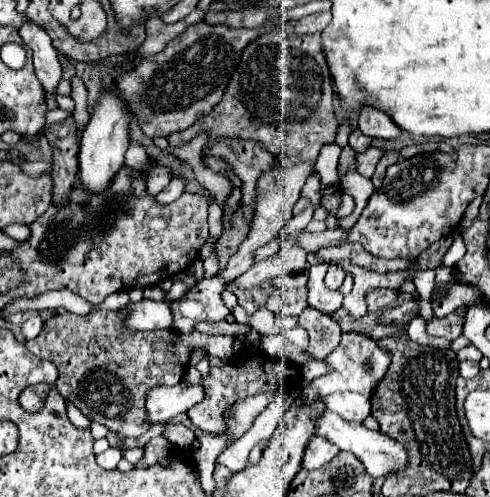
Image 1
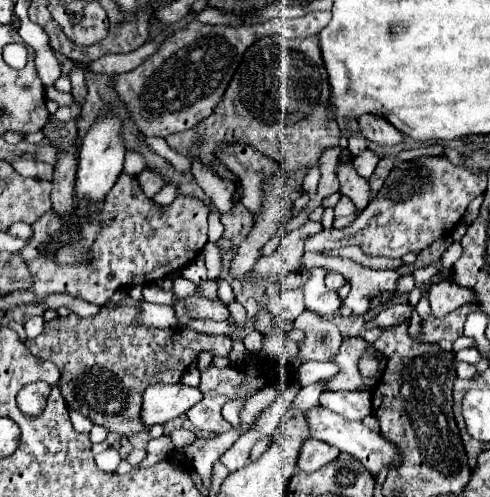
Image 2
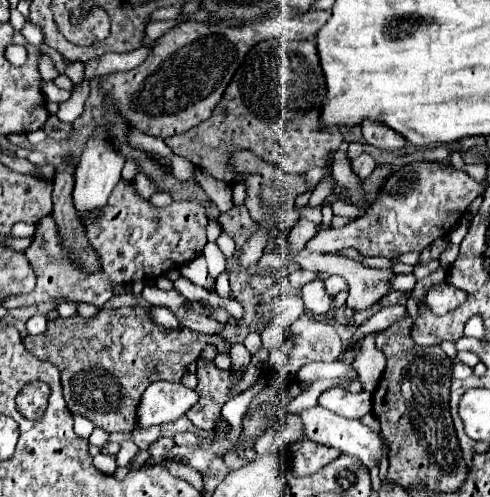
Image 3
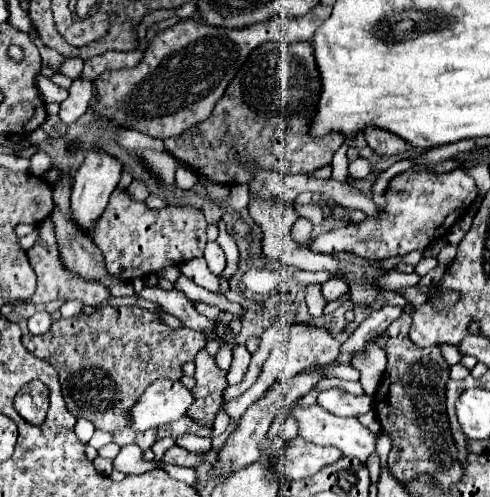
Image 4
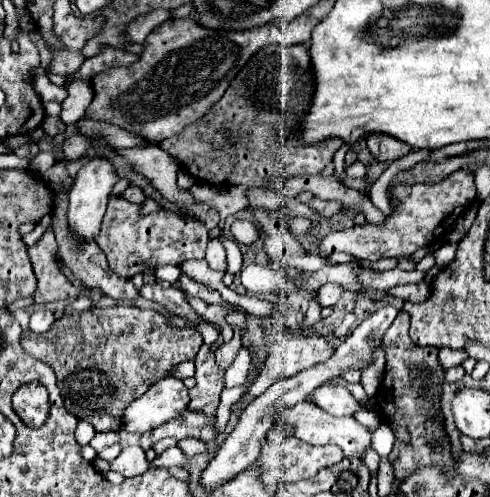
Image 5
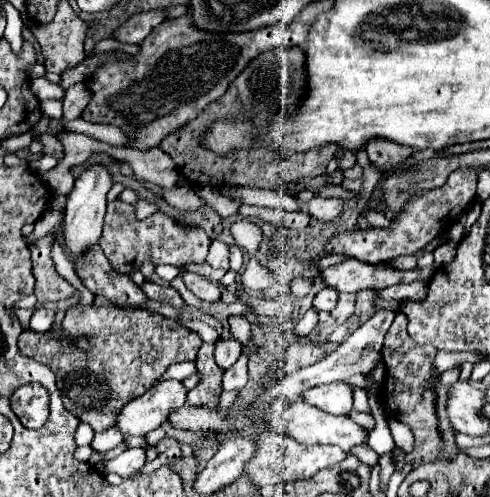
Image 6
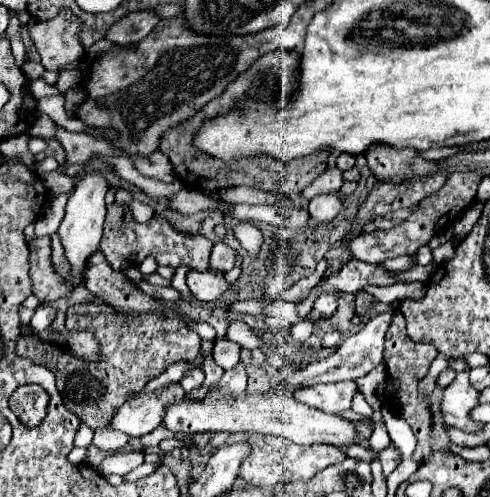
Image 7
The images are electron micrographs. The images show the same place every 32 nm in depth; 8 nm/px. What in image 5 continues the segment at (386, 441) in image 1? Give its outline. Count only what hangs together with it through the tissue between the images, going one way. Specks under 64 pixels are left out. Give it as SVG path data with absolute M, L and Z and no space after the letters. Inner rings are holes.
M298 402L296 406L292 408L282 408L282 406L276 406L276 412L274 412L274 426L282 428L284 424L290 424L292 430L294 430L294 436L306 444L320 444L320 446L326 446L326 444L338 444L346 456L358 456L370 446L370 432L358 424L352 416L342 416L342 418L336 418L328 412L324 412L322 408L314 406L314 404L308 404L308 402Z

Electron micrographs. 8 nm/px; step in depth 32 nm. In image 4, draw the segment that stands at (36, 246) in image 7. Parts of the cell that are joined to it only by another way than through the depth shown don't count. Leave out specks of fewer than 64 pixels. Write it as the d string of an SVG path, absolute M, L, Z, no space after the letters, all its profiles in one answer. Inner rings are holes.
M46 220L40 224L40 238L36 240L36 244L28 250L28 258L30 264L38 276L38 288L34 292L34 296L30 298L32 304L42 304L42 302L52 302L52 300L84 300L90 306L98 306L100 302L104 302L110 294L106 292L106 288L102 288L96 282L86 282L80 276L74 276L60 260L60 252L58 246L54 242L54 228L52 222Z

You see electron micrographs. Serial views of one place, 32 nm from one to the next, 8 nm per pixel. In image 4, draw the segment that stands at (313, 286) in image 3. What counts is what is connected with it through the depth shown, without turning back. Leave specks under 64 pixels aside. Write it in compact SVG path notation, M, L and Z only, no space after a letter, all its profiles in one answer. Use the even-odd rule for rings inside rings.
M310 284L306 288L306 304L308 304L308 314L310 314L310 320L316 320L322 316L322 310L326 306L324 298L322 298L322 292L320 292L320 284Z

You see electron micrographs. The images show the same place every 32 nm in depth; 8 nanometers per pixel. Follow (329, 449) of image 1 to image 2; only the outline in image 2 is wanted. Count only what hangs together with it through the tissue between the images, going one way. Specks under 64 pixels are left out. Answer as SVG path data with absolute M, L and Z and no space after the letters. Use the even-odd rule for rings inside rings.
M308 438L304 442L304 448L300 448L300 460L298 460L298 472L316 472L318 468L330 464L340 454L338 448L332 448L330 444L324 444L320 440Z

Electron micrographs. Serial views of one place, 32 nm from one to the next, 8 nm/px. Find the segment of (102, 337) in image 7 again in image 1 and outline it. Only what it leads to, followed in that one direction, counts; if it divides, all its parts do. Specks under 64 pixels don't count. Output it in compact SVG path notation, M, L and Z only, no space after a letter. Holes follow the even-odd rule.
M98 310L88 316L66 312L44 322L40 336L26 342L26 348L58 366L58 392L70 400L86 418L104 424L108 430L138 438L148 430L144 398L146 390L160 384L178 384L190 364L192 352L204 348L210 356L230 358L232 336L208 336L200 332L180 334L176 330L130 330L124 326L130 310Z

